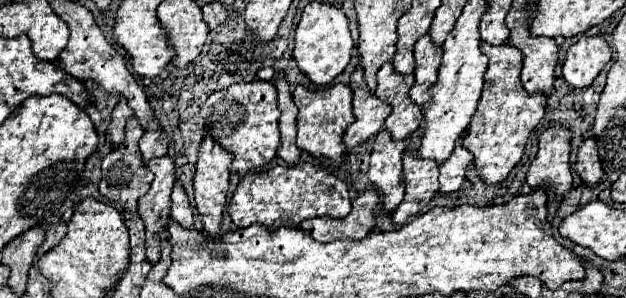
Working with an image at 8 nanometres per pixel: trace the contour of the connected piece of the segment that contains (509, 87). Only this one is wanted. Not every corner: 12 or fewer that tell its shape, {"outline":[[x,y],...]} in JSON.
{"outline":[[481,44],[485,86],[463,146],[487,184],[519,164],[545,94],[521,52]]}

